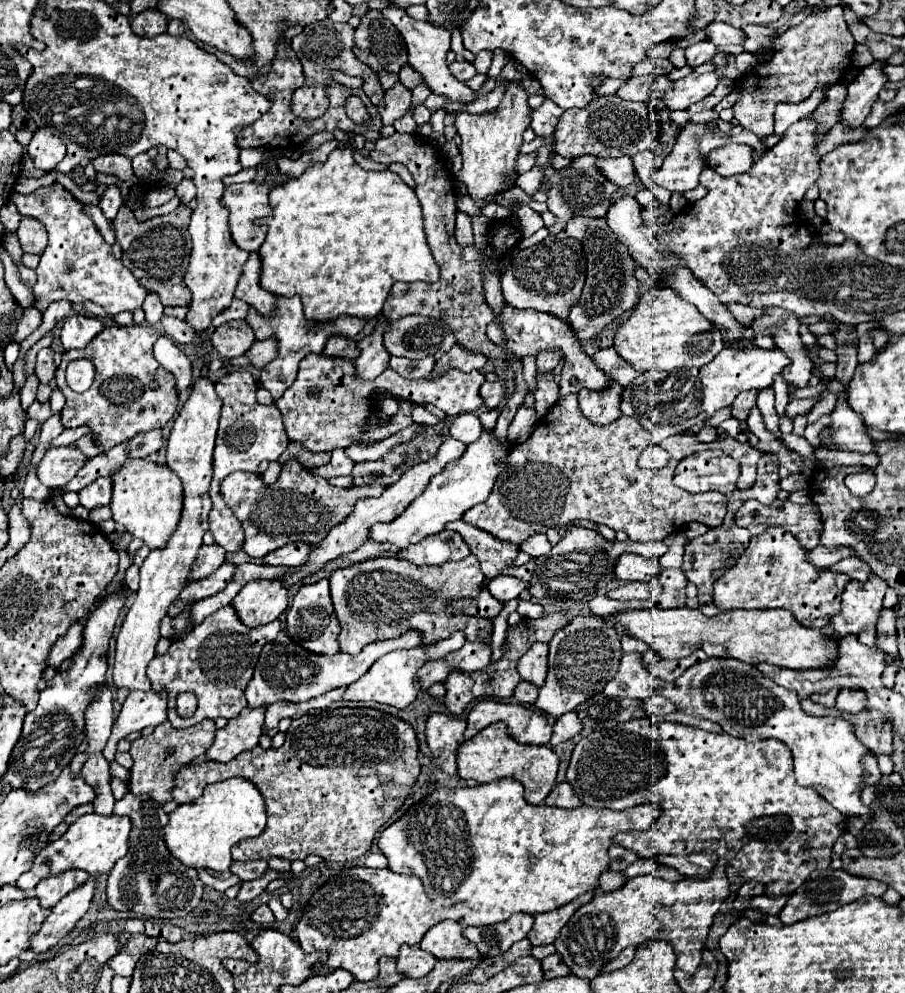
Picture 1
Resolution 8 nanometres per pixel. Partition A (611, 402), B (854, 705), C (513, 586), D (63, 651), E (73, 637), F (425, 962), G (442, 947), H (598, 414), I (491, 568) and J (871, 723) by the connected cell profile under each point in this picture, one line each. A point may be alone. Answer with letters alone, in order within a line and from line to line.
A H
B
C
D E
F
G
I
J

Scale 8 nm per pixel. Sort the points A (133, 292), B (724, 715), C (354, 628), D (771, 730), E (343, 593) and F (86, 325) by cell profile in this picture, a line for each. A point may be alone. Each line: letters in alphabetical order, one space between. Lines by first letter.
A
B D
C E
F

